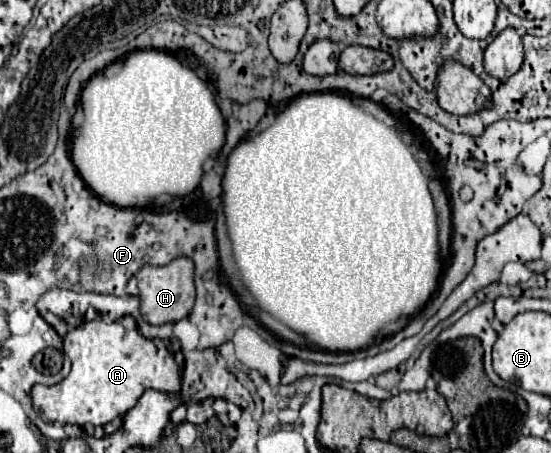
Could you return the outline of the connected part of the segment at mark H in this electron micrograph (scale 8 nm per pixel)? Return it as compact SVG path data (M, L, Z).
M177 257L163 267L143 265L135 275L139 279L139 299L141 299L143 319L151 325L165 325L185 319L195 305L193 273L195 273L195 265L189 257Z

